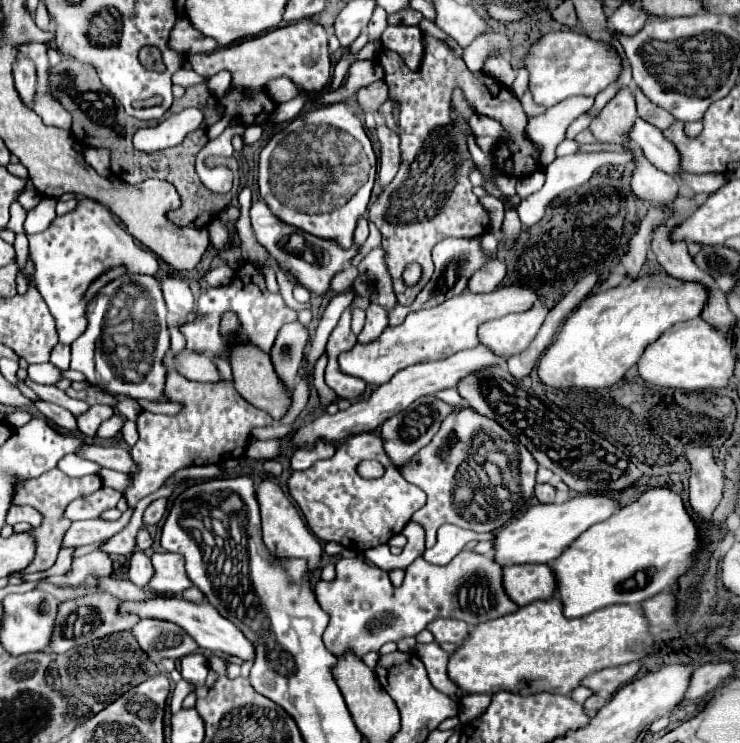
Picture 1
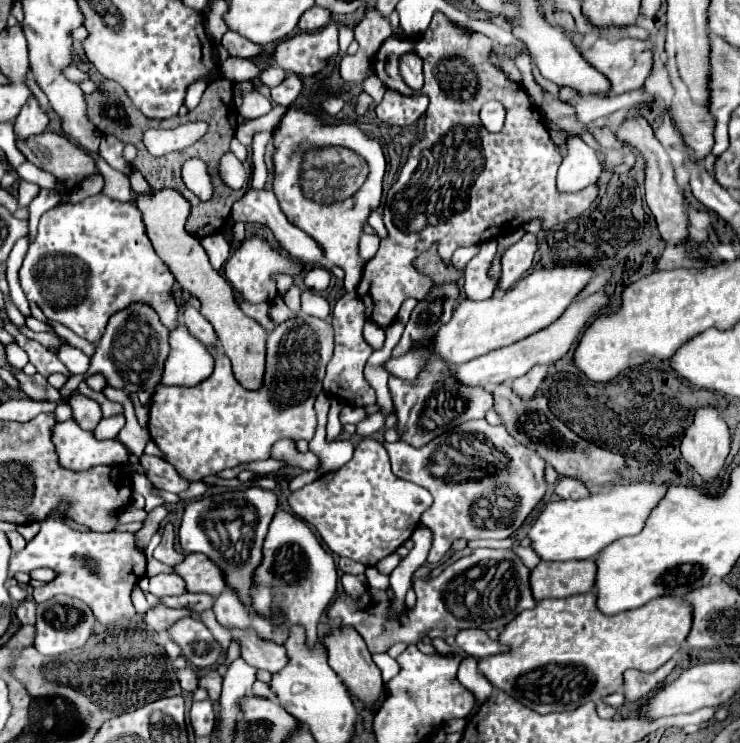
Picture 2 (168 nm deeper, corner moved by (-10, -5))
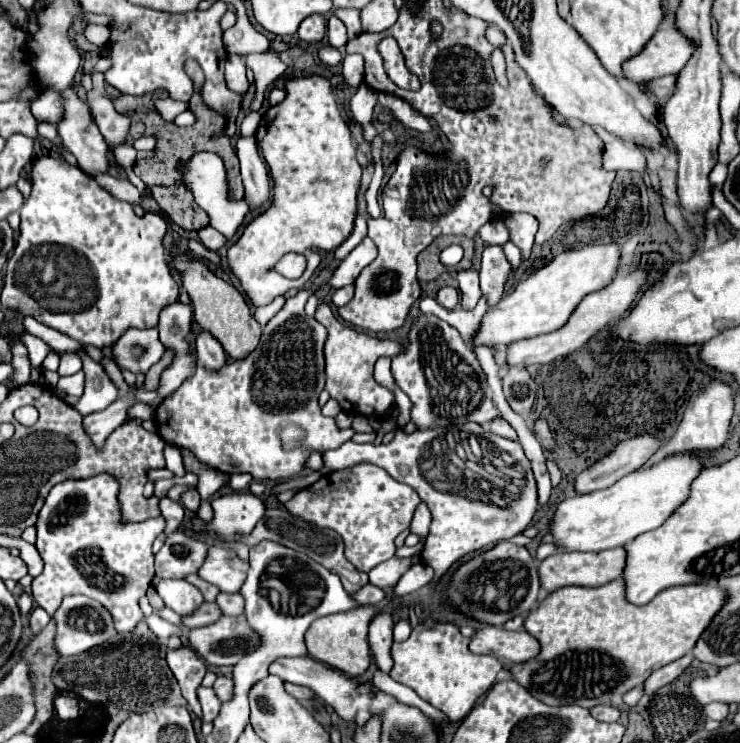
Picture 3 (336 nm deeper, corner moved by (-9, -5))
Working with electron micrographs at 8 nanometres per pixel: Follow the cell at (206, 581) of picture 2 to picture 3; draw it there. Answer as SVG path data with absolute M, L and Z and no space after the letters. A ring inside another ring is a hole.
M217 546L209 548L209 556L199 570L199 576L215 584L221 592L239 592L247 578L249 562L241 560L235 552Z

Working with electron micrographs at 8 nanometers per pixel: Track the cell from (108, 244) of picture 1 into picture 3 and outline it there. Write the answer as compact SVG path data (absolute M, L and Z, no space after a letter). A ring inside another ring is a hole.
M37 158L31 166L31 180L33 180L33 190L29 194L29 198L25 200L23 208L21 208L21 226L19 226L19 238L15 242L13 254L7 260L7 270L3 276L3 290L1 290L1 304L9 310L19 312L21 316L33 316L35 320L39 320L41 324L55 328L67 336L71 336L73 340L79 340L81 344L91 344L97 348L105 348L105 346L113 346L115 340L119 340L119 336L127 330L127 328L155 328L157 320L159 320L159 312L175 302L179 298L179 286L173 280L167 260L165 260L165 246L163 246L163 236L167 230L165 220L159 214L147 212L143 218L139 218L133 208L125 202L119 202L117 198L113 198L105 188L101 188L93 176L85 174L79 166L71 166L67 164L63 158Z

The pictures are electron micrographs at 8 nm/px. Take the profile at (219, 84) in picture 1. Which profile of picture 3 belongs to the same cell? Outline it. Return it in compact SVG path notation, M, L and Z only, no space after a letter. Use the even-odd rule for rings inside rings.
M271 48L271 52L261 52L261 54L247 56L247 66L251 66L253 72L255 72L256 96L249 107L249 113L251 113L260 109L267 86L273 84L279 76L283 76L285 64L281 62L279 54Z

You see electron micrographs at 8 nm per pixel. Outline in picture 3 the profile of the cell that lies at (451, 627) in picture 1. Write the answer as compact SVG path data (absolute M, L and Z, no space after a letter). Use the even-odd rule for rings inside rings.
M501 626L479 628L469 644L475 654L491 654L509 664L521 664L539 654L539 642L525 630L505 630Z

